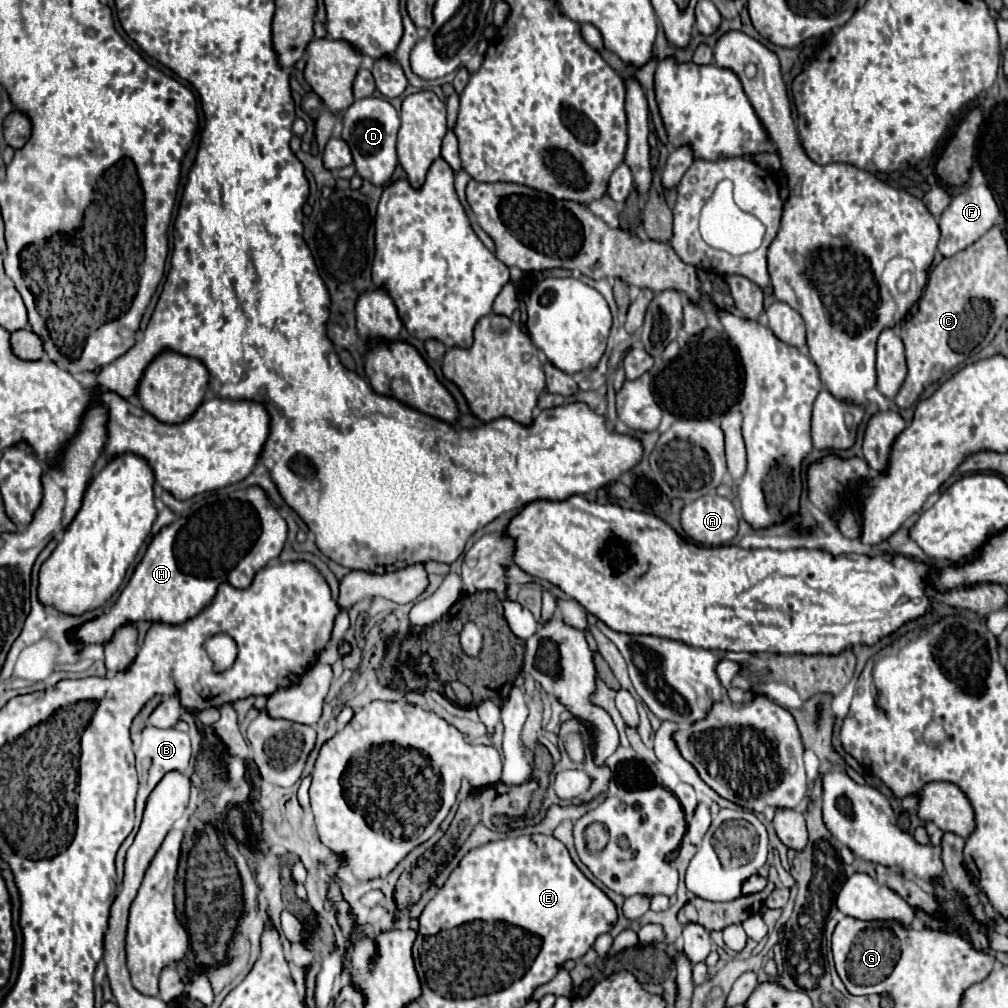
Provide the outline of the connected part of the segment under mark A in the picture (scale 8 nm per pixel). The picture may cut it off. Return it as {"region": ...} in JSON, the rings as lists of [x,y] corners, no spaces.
{"region":[[[719,495],[699,497],[681,511],[683,531],[701,545],[727,545],[737,535],[737,509]]]}

